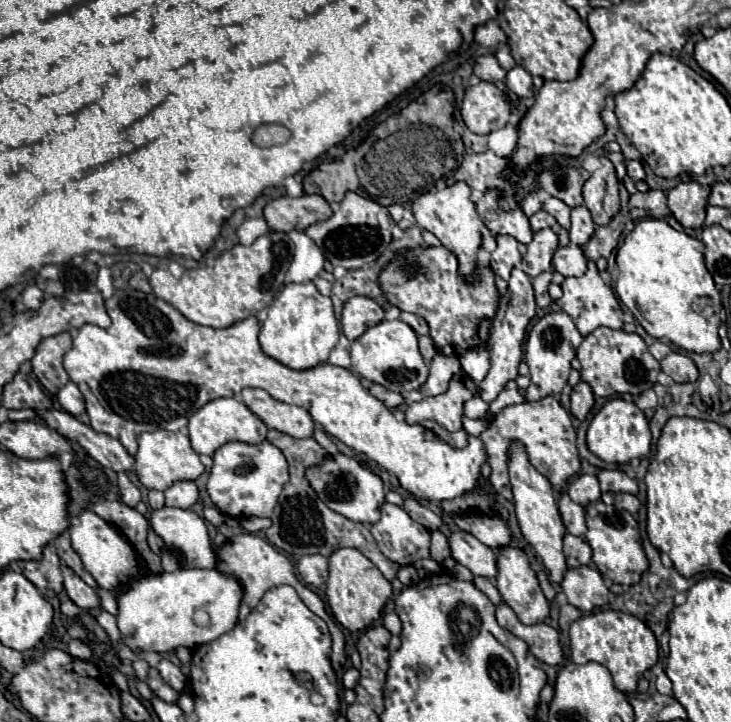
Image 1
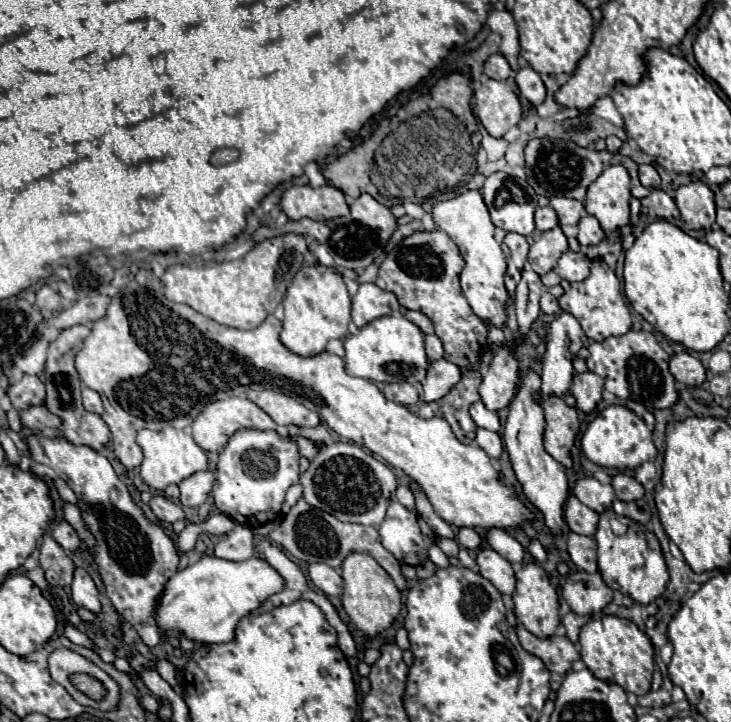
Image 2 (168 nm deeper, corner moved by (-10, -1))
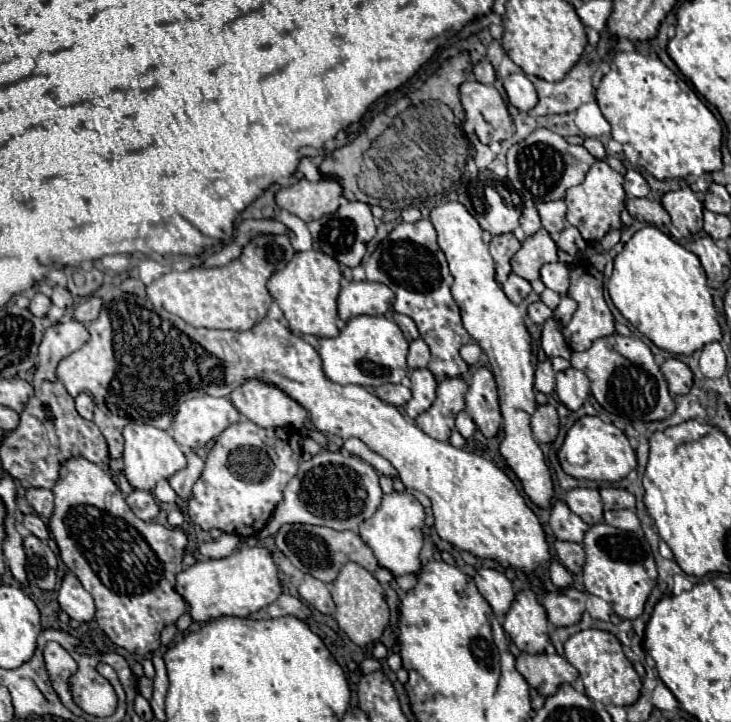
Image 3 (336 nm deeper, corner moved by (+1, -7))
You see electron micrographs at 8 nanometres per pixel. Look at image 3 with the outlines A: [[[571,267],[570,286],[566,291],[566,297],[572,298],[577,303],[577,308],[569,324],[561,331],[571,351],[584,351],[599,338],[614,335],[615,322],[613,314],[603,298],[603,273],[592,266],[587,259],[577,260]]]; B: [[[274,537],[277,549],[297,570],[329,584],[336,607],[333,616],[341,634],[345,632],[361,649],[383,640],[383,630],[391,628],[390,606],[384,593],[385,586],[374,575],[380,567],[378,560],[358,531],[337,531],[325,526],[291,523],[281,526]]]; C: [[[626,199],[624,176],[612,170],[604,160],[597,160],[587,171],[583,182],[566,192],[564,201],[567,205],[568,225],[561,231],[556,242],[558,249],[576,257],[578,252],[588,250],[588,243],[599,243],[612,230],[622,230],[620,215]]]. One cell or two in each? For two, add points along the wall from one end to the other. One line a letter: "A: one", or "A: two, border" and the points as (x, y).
A: one
B: two, border (373, 574), (359, 563), (347, 561), (329, 584)
C: two, border (568, 225), (572, 225), (587, 243)

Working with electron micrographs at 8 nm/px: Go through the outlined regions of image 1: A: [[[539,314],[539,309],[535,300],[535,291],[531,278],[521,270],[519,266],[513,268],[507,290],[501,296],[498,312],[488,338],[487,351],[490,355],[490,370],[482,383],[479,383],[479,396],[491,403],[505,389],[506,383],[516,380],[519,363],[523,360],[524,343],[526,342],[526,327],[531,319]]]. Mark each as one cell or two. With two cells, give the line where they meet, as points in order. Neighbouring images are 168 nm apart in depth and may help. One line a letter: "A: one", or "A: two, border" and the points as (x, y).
A: one

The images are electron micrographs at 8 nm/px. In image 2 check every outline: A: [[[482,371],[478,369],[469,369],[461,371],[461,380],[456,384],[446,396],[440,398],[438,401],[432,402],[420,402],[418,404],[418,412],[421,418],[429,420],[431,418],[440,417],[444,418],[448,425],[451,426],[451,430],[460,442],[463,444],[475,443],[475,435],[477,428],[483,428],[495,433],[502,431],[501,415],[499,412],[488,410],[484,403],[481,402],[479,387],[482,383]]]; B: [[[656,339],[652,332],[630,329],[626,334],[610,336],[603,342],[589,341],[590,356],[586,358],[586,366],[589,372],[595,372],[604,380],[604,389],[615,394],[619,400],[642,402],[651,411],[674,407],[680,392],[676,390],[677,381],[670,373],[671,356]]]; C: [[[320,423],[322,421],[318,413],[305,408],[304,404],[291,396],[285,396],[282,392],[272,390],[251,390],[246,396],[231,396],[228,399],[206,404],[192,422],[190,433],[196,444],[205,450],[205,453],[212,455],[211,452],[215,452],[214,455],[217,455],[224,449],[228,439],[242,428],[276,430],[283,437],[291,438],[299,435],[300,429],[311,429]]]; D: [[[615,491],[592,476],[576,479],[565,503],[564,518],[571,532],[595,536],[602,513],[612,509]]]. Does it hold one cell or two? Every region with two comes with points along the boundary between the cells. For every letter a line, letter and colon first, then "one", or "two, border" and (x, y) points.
A: two, border (480, 401), (475, 401), (468, 408), (469, 416), (477, 427)
B: one
C: two, border (246, 396), (261, 407), (277, 423), (282, 425), (293, 423), (299, 429)
D: two, border (571, 494), (575, 495), (599, 515)

